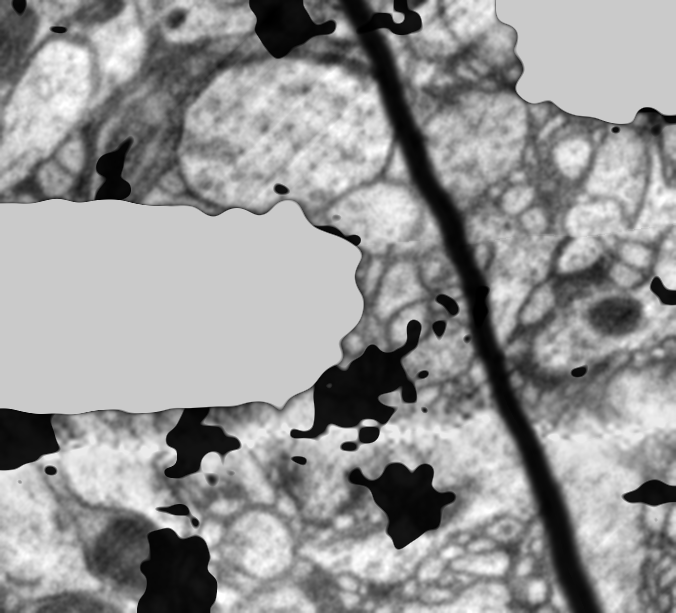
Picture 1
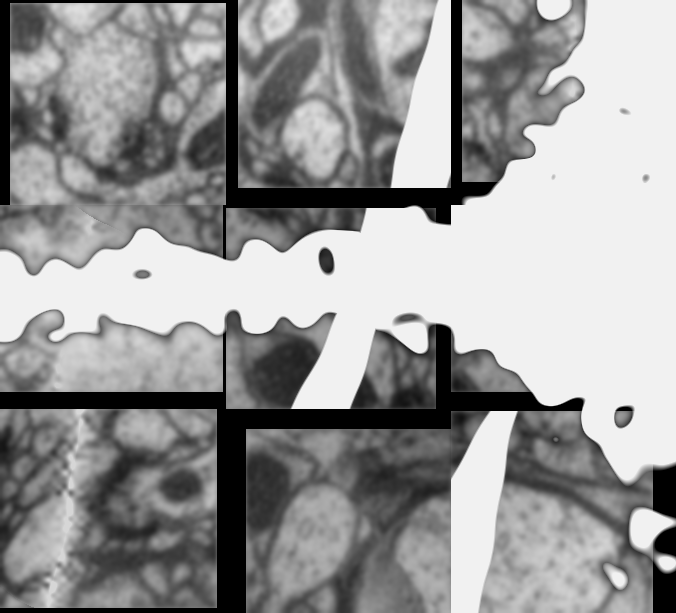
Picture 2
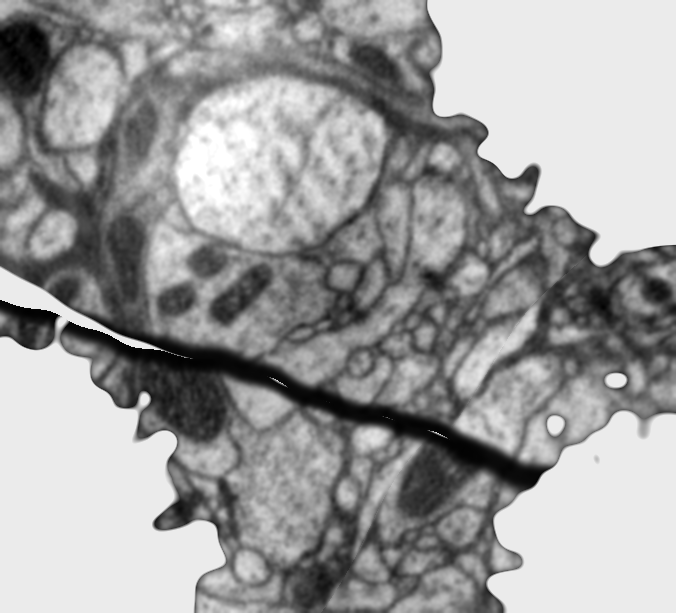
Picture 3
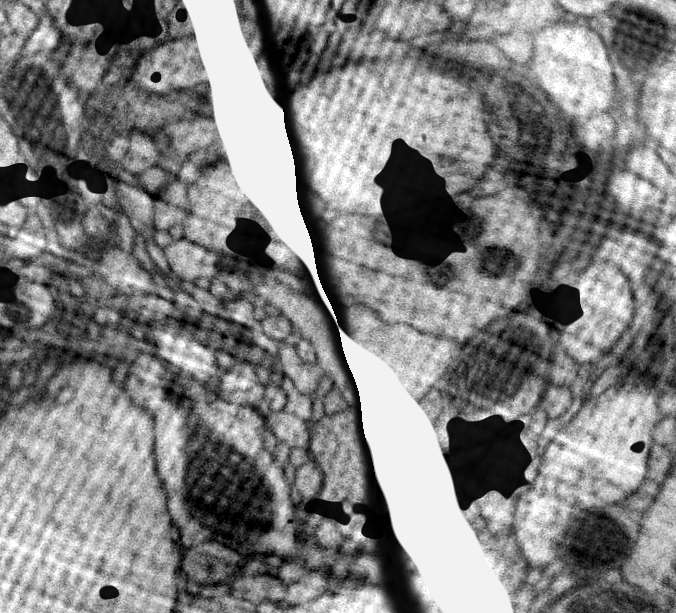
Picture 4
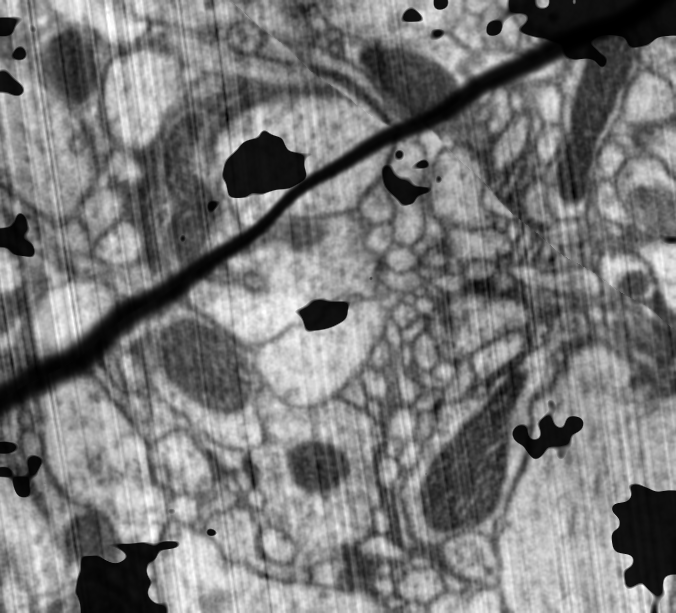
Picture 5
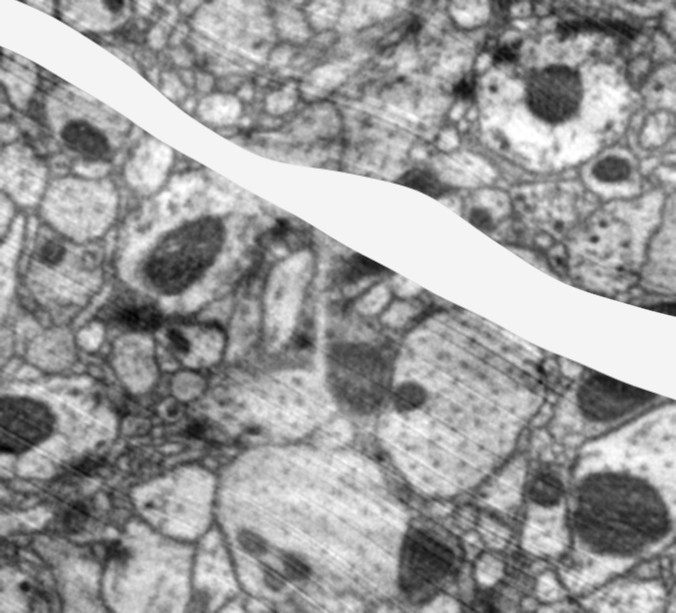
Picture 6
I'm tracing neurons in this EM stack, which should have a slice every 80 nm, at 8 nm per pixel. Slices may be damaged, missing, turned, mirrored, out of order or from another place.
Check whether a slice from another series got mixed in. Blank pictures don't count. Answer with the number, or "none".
6

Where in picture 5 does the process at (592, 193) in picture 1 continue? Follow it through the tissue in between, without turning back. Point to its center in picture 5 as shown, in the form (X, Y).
(651, 99)

